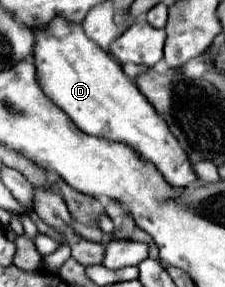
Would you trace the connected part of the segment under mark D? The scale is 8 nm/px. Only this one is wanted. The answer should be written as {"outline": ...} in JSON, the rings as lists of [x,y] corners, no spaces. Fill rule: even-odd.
{"outline":[[[55,18],[47,28],[37,30],[33,58],[43,92],[77,124],[79,130],[107,140],[133,144],[143,158],[155,164],[173,188],[185,188],[197,180],[187,154],[169,132],[165,120],[151,104],[147,104],[147,100],[143,100],[143,94],[123,74],[121,64],[85,36],[81,24]]]}

